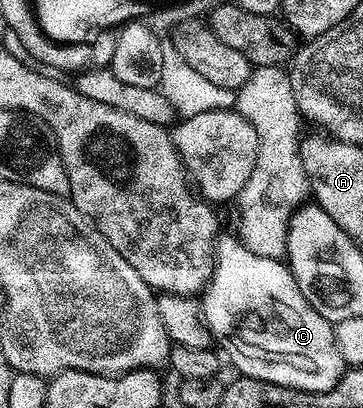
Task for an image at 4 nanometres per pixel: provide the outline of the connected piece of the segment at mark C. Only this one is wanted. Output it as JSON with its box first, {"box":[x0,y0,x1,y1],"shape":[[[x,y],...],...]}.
{"box":[199,235,346,392],"shape":[[[217,235],[212,276],[208,279],[199,305],[204,327],[208,329],[213,341],[218,345],[219,351],[226,357],[227,363],[229,360],[237,368],[237,373],[240,376],[252,376],[256,380],[265,380],[271,384],[281,384],[287,388],[297,388],[303,392],[325,392],[336,385],[346,371],[342,354],[338,354],[338,346],[334,342],[334,326],[326,318],[322,318],[322,314],[318,314],[318,310],[314,310],[314,306],[310,306],[310,302],[306,302],[306,298],[298,290],[298,282],[294,278],[294,274],[288,269],[287,263],[284,260],[262,258],[262,254],[250,254],[250,250],[246,250],[244,243],[235,235]]]}

